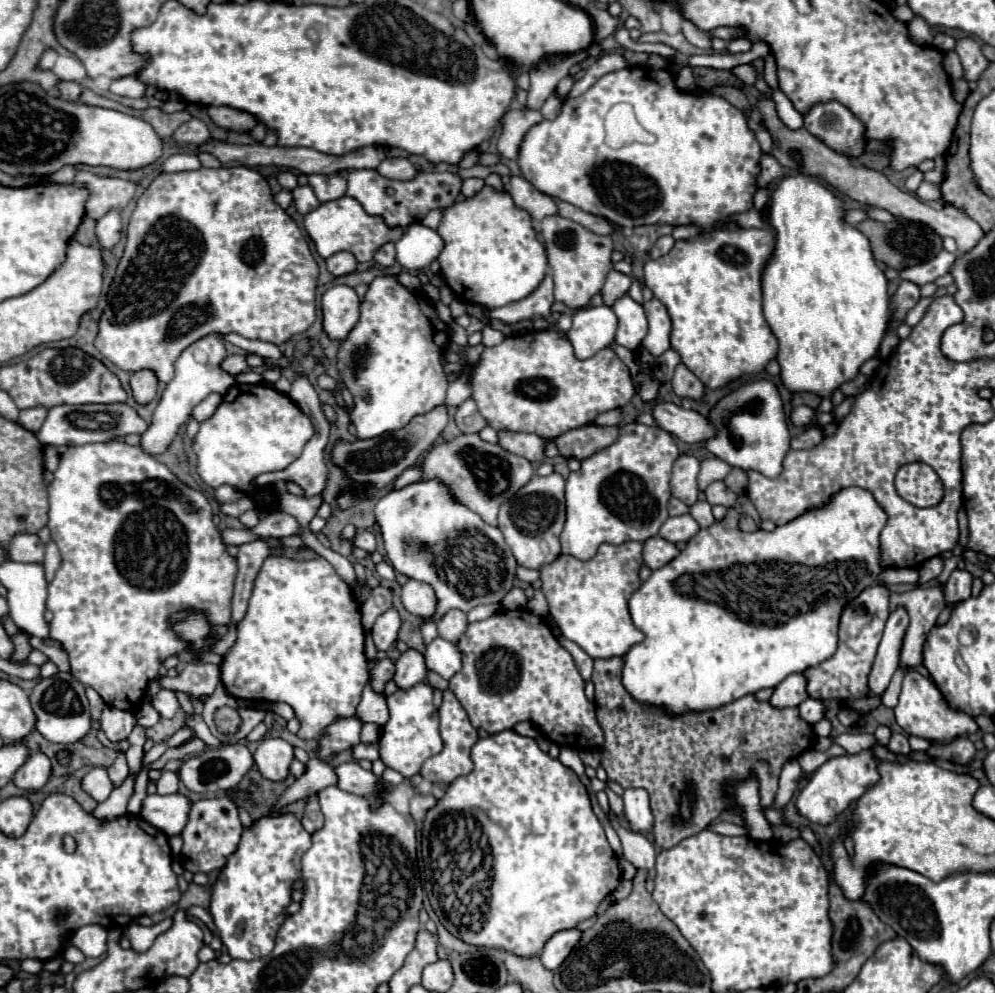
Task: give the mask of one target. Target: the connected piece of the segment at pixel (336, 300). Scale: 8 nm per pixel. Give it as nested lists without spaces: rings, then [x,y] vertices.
[[[333,285],[323,293],[323,327],[331,339],[345,339],[359,321],[359,297],[349,285]]]

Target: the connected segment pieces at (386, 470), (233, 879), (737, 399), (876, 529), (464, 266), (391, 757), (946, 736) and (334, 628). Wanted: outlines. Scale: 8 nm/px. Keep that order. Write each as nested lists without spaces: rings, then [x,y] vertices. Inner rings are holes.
[[[435,407],[433,411],[415,417],[407,427],[393,431],[393,433],[385,433],[381,437],[369,439],[369,441],[355,441],[355,443],[337,443],[335,451],[333,451],[333,461],[341,467],[345,467],[345,471],[361,481],[361,483],[373,483],[373,491],[375,489],[387,489],[407,467],[415,465],[425,451],[435,443],[435,439],[441,435],[441,431],[447,425],[447,409],[445,407]]]
[[[269,815],[243,831],[237,851],[213,885],[209,907],[217,933],[233,959],[251,961],[273,951],[285,907],[291,903],[291,885],[301,875],[301,857],[309,845],[311,835],[295,815]]]
[[[757,379],[751,383],[745,383],[741,387],[737,387],[735,391],[727,393],[723,399],[719,399],[715,403],[715,407],[709,411],[709,423],[715,427],[715,435],[711,439],[705,441],[705,447],[717,455],[719,459],[723,459],[725,463],[733,465],[733,467],[741,467],[741,469],[753,469],[763,473],[765,477],[777,477],[783,469],[783,457],[789,451],[789,425],[787,425],[787,415],[783,409],[783,399],[777,391],[777,385],[769,379]]]
[[[849,487],[839,491],[831,503],[807,511],[799,515],[797,519],[789,521],[787,525],[777,527],[775,531],[755,531],[755,533],[743,533],[739,529],[739,513],[735,509],[729,509],[727,517],[723,521],[717,521],[709,529],[701,529],[687,547],[665,567],[653,571],[653,575],[633,593],[629,599],[629,613],[637,629],[645,633],[645,639],[629,649],[629,653],[623,657],[623,685],[625,689],[641,703],[651,703],[663,707],[667,713],[685,713],[685,711],[705,711],[705,709],[717,709],[721,705],[733,703],[741,699],[747,693],[755,693],[765,687],[777,687],[787,675],[791,673],[803,673],[805,669],[817,667],[821,661],[829,659],[837,649],[837,629],[839,629],[839,617],[843,607],[853,601],[863,589],[869,585],[875,585],[877,575],[881,573],[879,565],[879,533],[887,523],[885,511],[877,505],[873,495],[859,487]]]
[[[485,187],[475,197],[465,199],[461,203],[453,203],[449,209],[443,211],[443,221],[437,233],[445,241],[445,249],[439,255],[441,275],[445,277],[453,295],[463,303],[477,303],[483,305],[485,309],[505,307],[509,303],[521,301],[527,295],[531,295],[545,277],[547,257],[533,229],[533,219],[523,209],[515,207],[507,191],[497,193],[495,189]]]
[[[419,683],[407,691],[395,691],[387,697],[389,705],[389,721],[383,725],[381,733],[381,761],[399,771],[403,777],[413,777],[419,773],[425,759],[437,755],[443,749],[443,741],[439,735],[439,715],[433,705],[433,687]]]
[[[917,671],[905,673],[899,703],[895,707],[895,719],[907,735],[917,735],[917,737],[923,737],[929,741],[949,741],[949,739],[955,739],[961,735],[971,735],[979,729],[971,715],[951,709],[951,705],[945,701],[945,697],[939,693],[939,689],[931,683],[931,679],[927,679],[925,675],[921,675]]]
[[[267,557],[263,567],[259,569],[257,577],[255,577],[255,587],[253,587],[253,595],[249,599],[249,607],[245,617],[235,625],[237,627],[237,641],[235,645],[223,655],[221,661],[221,683],[225,685],[225,691],[235,697],[235,699],[243,699],[249,703],[255,701],[283,701],[287,705],[293,707],[297,719],[301,721],[301,729],[299,729],[299,737],[301,739],[319,739],[321,731],[333,723],[339,717],[351,717],[355,715],[355,709],[361,701],[361,693],[363,687],[369,681],[369,671],[367,671],[367,657],[365,657],[365,633],[361,627],[361,613],[359,613],[359,605],[353,597],[353,593],[349,591],[349,587],[339,579],[339,575],[335,573],[333,565],[329,565],[329,561],[325,561],[323,557],[317,557],[315,561],[297,561],[297,559],[289,559],[289,557]]]

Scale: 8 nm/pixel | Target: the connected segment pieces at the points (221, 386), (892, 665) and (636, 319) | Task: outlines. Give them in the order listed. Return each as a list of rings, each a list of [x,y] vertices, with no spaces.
[[[217,333],[205,335],[203,339],[195,341],[179,355],[179,359],[175,361],[175,377],[161,395],[161,401],[153,413],[153,423],[141,435],[141,447],[145,453],[151,453],[151,455],[163,453],[169,447],[169,443],[173,441],[173,437],[177,435],[179,427],[183,423],[187,423],[187,419],[191,417],[191,409],[199,401],[203,401],[209,393],[225,395],[229,391],[229,387],[235,383],[235,377],[221,369],[221,361],[225,357],[227,357],[227,351]]]
[[[905,609],[893,611],[887,619],[887,625],[885,625],[883,639],[879,643],[879,649],[877,649],[873,669],[869,673],[869,689],[877,697],[881,697],[885,693],[895,669],[899,667],[901,641],[905,637],[907,625],[909,625],[909,615],[905,613]]]
[[[627,293],[619,297],[611,307],[619,319],[615,341],[629,351],[637,351],[647,333],[647,315],[641,303],[633,301]]]

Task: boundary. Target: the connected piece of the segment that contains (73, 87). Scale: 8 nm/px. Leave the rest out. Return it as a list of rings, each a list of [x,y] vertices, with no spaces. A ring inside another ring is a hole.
[[[61,81],[59,85],[59,91],[61,91],[61,97],[67,99],[67,101],[77,101],[81,97],[81,91],[83,87],[77,85],[77,83],[67,83],[67,81]]]

